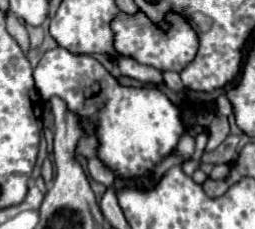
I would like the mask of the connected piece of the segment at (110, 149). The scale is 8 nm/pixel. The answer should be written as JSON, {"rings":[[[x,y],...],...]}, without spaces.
{"rings":[[[63,47],[51,49],[47,51],[39,65],[33,71],[35,77],[35,87],[39,89],[43,99],[49,99],[53,95],[61,97],[69,109],[73,113],[77,113],[87,129],[93,129],[101,141],[99,145],[99,159],[117,173],[117,177],[123,179],[135,179],[135,177],[143,177],[145,171],[153,169],[159,161],[163,161],[165,155],[169,155],[175,147],[179,137],[185,133],[183,127],[183,119],[181,119],[181,107],[173,105],[165,93],[157,91],[157,89],[133,89],[133,87],[121,87],[107,71],[105,67],[95,61],[89,55],[75,55],[69,53]]]}

